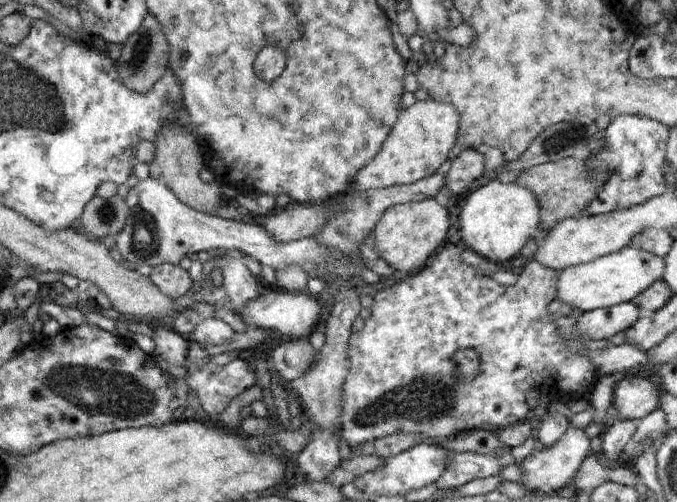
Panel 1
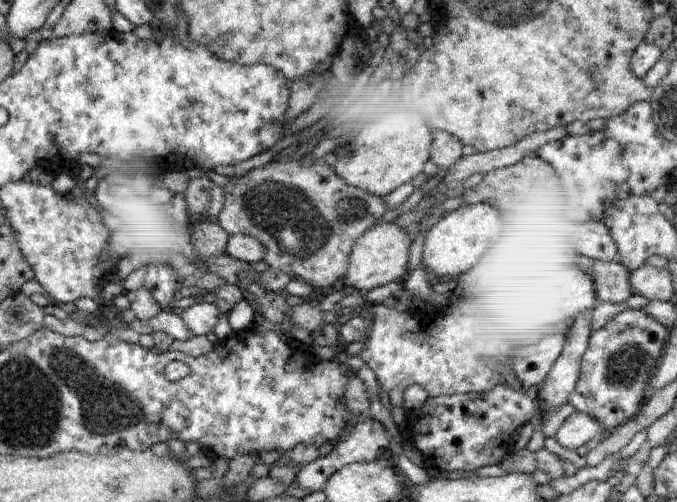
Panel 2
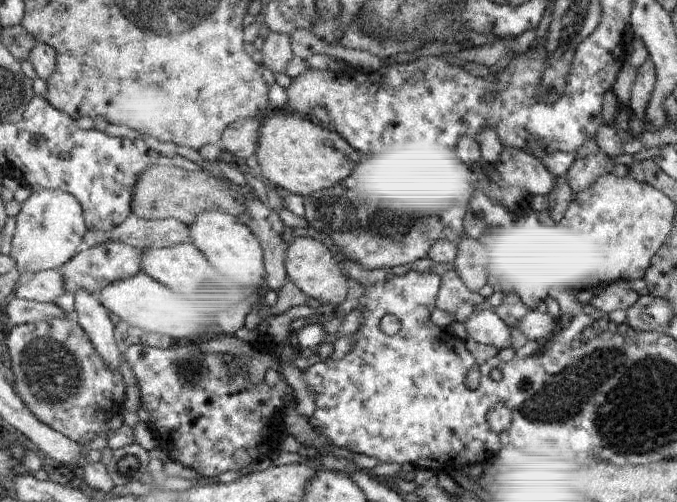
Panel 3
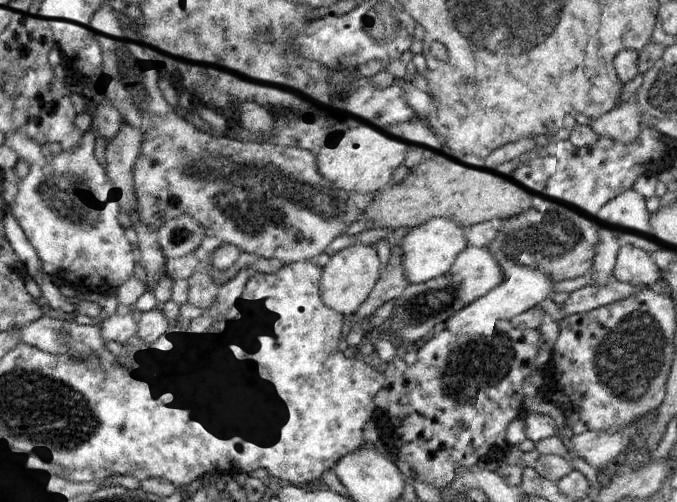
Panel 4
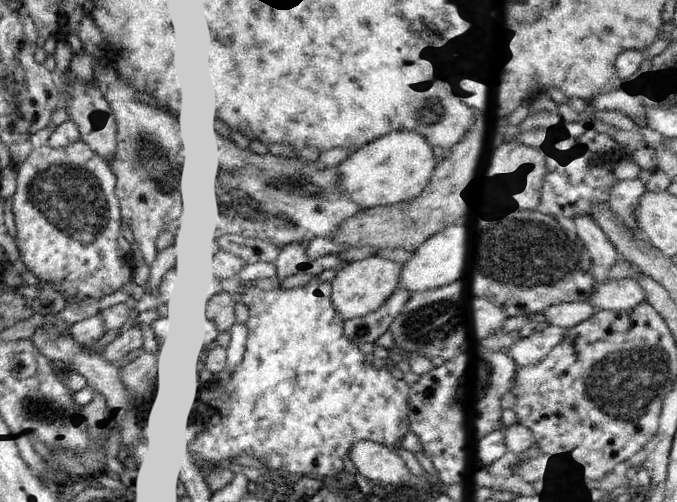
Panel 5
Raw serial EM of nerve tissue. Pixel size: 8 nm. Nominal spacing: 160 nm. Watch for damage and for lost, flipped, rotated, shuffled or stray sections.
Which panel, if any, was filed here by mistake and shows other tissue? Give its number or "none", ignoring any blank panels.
none

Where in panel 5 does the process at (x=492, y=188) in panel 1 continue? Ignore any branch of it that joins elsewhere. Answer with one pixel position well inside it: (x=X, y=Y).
(x=455, y=253)

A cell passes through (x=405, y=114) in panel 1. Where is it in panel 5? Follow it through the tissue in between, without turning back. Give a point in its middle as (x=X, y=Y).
(x=392, y=170)

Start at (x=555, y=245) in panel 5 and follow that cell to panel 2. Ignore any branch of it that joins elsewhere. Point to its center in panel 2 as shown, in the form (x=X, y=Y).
(x=611, y=281)

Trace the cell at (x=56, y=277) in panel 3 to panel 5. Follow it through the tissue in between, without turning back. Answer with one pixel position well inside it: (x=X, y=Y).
(x=620, y=294)

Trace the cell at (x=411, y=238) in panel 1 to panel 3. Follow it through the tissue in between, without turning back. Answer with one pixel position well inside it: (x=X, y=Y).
(x=312, y=267)

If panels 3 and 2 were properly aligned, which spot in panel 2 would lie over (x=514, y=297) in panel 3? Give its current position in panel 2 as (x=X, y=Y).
(x=162, y=297)

